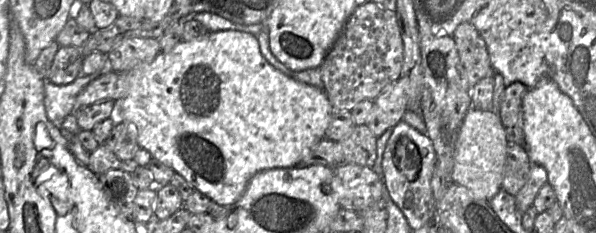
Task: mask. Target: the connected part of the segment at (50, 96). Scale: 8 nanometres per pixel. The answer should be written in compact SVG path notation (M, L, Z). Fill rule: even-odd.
M93 73L88 76L79 74L70 84L55 85L49 80L44 82L44 104L48 119L60 127L63 120L74 113L74 104L77 96L84 88L102 73Z

